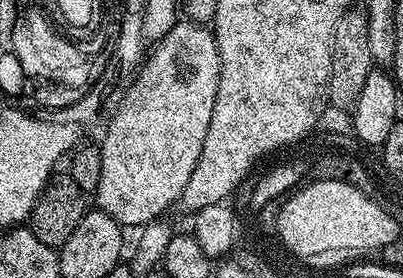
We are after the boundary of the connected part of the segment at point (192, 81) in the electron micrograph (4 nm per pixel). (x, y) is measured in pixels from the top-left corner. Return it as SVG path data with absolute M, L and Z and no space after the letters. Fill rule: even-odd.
M179 21L153 47L132 82L125 88L126 96L124 91L117 100L118 108L106 127L106 136L100 140L102 161L96 207L126 229L141 229L144 224L163 218L167 214L166 210L181 200L196 169L196 161L200 161L200 149L204 149L204 137L208 133L208 121L212 121L212 105L216 105L220 57L213 30L209 26Z

